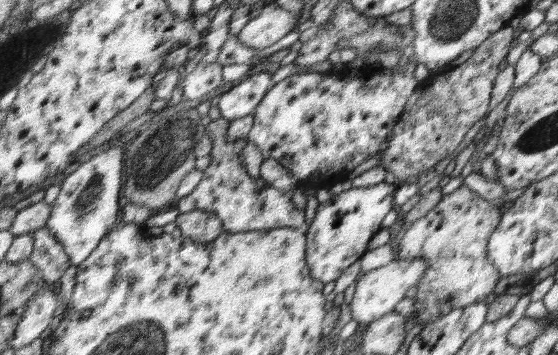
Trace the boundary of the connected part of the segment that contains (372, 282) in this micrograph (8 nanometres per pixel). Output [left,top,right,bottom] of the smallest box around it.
[350,257,428,324]

